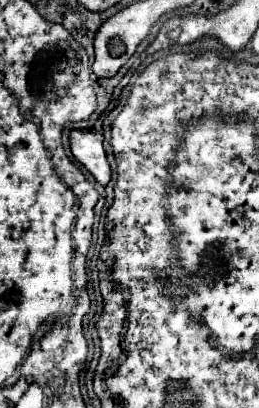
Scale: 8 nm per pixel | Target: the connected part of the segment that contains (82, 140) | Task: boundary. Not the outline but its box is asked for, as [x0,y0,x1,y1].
[70,125,110,187]

